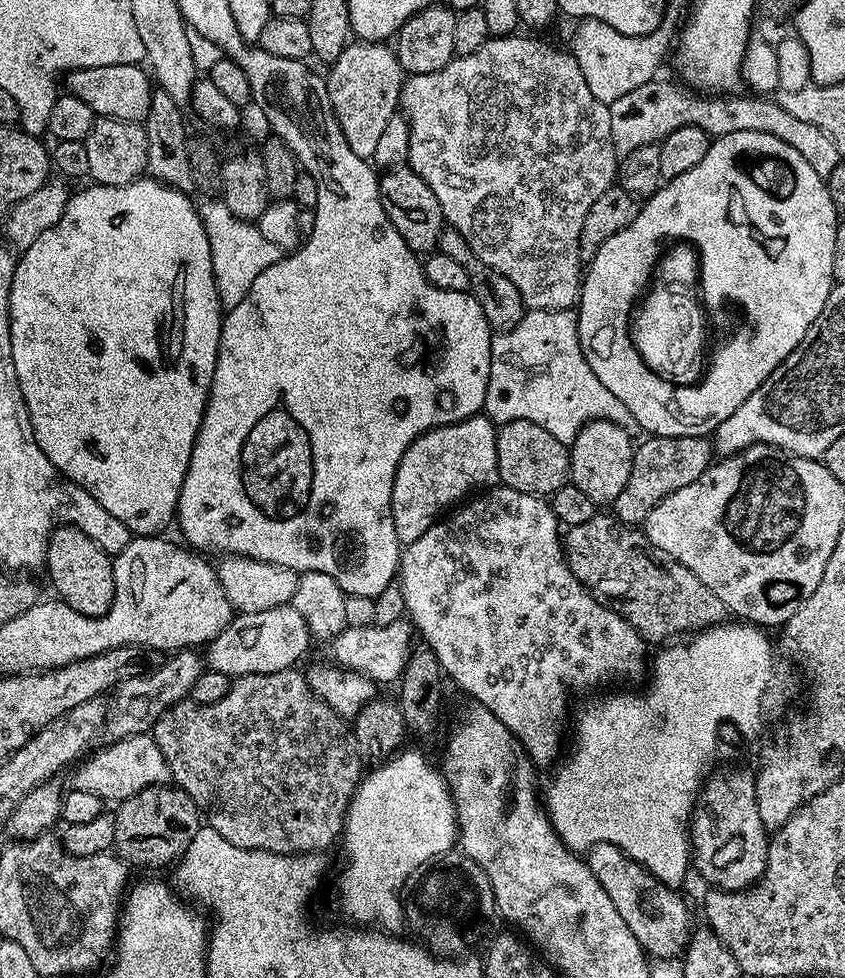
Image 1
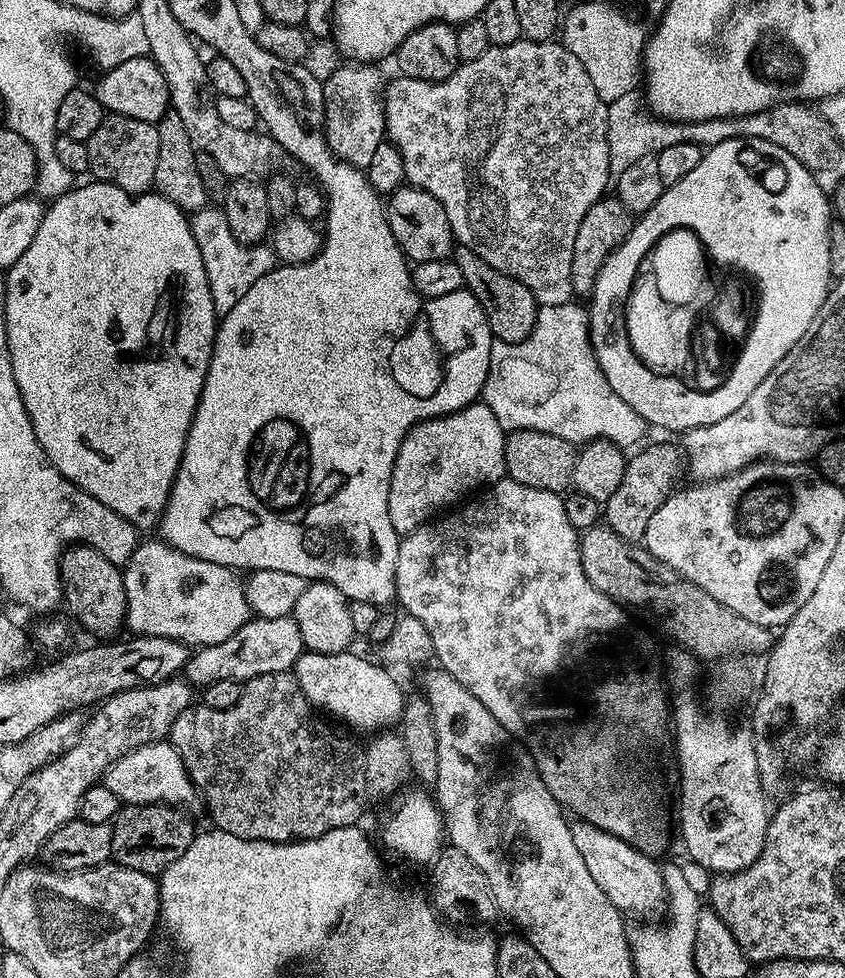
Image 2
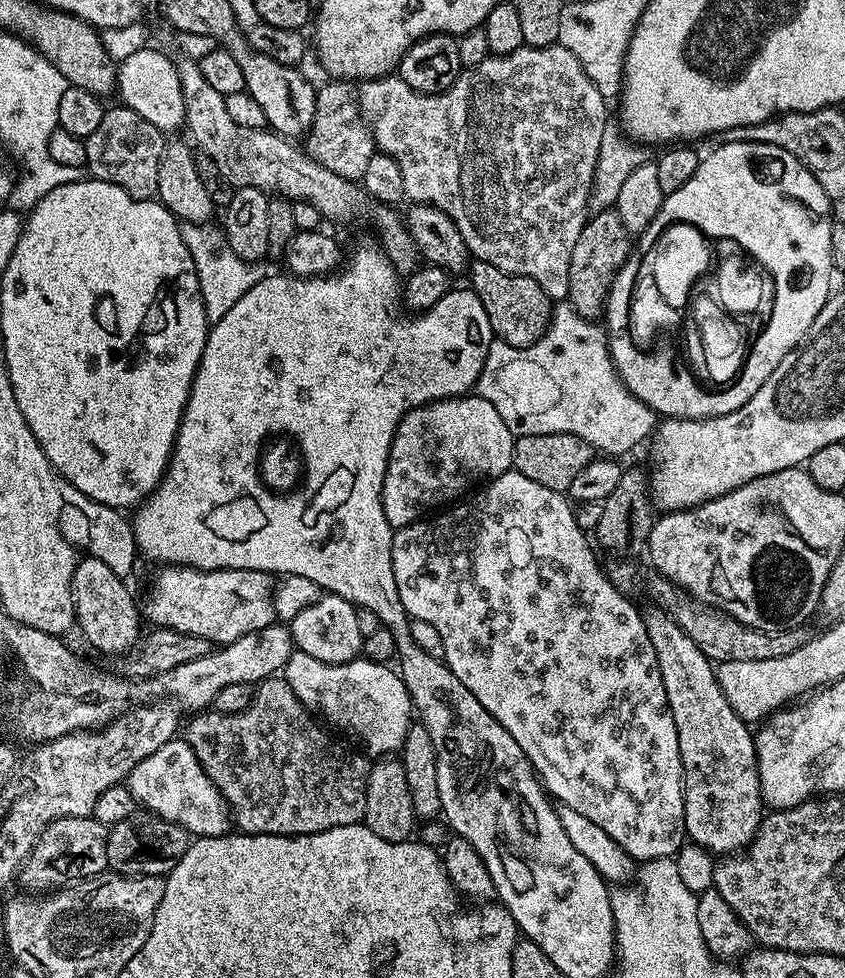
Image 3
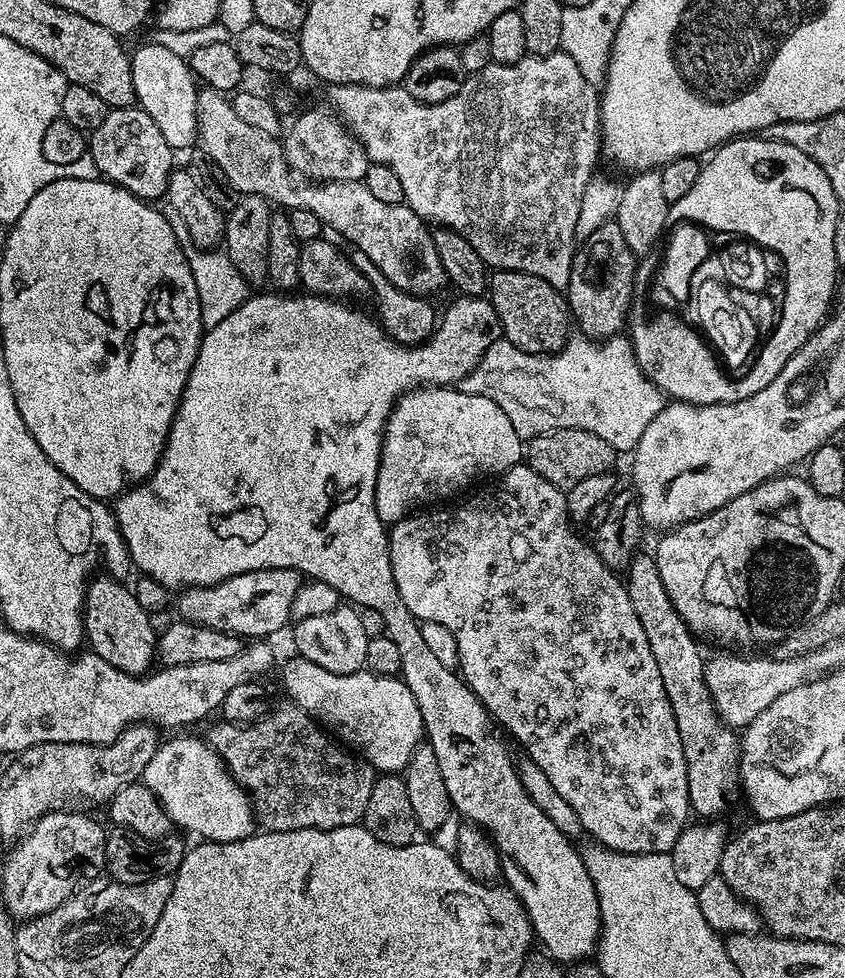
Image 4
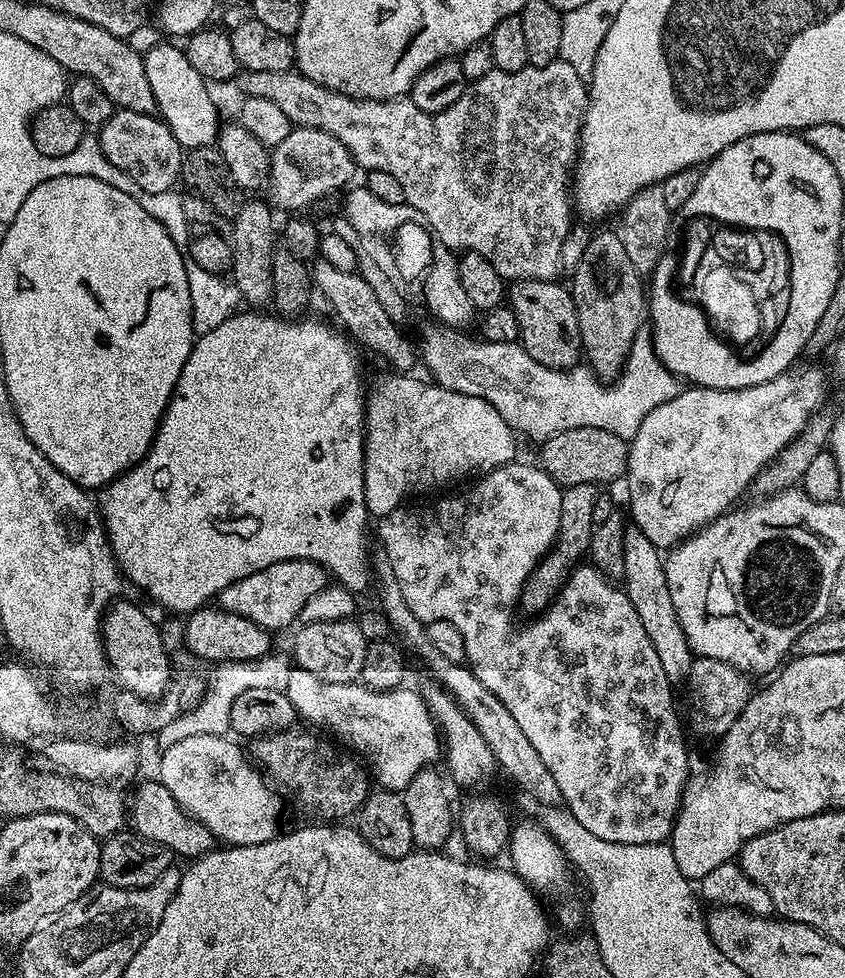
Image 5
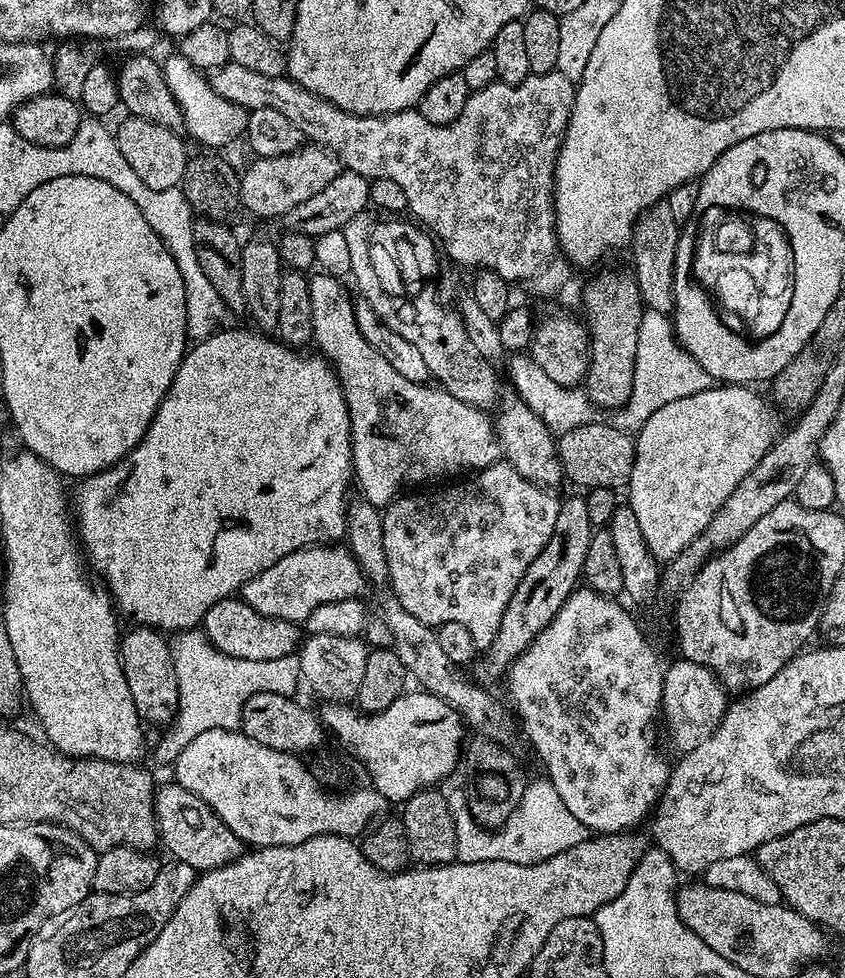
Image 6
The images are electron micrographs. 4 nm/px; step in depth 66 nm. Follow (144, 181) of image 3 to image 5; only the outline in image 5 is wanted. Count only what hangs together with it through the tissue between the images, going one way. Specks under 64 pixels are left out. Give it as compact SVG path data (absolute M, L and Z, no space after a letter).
M122 108L113 111L110 119L100 125L98 135L104 157L115 168L122 170L122 174L134 178L141 192L162 194L177 187L185 149L180 147L178 138L174 138L174 134L159 115Z

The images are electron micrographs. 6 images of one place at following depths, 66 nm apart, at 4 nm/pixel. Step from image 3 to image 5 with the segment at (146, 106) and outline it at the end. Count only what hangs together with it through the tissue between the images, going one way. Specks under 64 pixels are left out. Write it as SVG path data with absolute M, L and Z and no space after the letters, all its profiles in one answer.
M156 44L149 52L145 51L143 57L146 82L154 94L156 112L172 131L174 138L178 138L180 147L187 150L215 145L222 119L216 113L216 104L208 93L209 85L202 78L202 74L198 74L198 70L190 66L190 62L184 57L183 47Z

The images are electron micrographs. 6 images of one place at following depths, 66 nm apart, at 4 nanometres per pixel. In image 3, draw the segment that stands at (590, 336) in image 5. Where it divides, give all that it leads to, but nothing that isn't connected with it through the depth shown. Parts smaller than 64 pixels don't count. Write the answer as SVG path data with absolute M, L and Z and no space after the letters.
M614 210L593 212L574 242L574 254L570 254L570 286L567 303L571 304L579 316L587 320L599 321L604 315L604 304L610 294L610 286L616 271L624 265L632 252L634 240L622 226L622 218Z

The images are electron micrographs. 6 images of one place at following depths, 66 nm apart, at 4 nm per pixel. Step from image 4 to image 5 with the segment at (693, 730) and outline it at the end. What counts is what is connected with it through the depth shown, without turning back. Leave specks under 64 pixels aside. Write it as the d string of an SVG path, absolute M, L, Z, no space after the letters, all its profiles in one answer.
M628 526L622 538L622 559L624 562L624 579L622 587L630 598L646 635L650 637L658 662L662 662L662 670L666 670L666 678L673 682L683 681L688 675L693 662L693 654L686 642L686 634L682 634L682 622L678 622L678 614L674 610L674 602L670 602L670 586L664 573L664 556L661 549L646 538L641 528Z

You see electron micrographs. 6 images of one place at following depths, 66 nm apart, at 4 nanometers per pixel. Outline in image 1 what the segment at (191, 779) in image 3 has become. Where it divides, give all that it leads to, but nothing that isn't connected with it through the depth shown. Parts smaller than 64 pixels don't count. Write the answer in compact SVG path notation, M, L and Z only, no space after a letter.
M151 735L127 736L121 740L113 739L111 743L109 748L104 748L101 752L93 751L75 769L77 770L75 788L86 790L86 794L94 794L102 802L108 800L119 802L129 800L134 794L155 784L169 783L166 758L162 756L162 750L158 750L158 746L152 741Z

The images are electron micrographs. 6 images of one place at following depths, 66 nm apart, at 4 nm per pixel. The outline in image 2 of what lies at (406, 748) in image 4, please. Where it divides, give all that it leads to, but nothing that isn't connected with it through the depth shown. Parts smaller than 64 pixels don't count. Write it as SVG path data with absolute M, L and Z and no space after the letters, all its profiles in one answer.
M355 651L339 652L338 654L318 654L317 652L305 652L298 658L294 669L294 675L302 694L313 708L321 713L329 712L337 716L344 724L352 728L365 728L368 734L376 734L381 730L388 730L399 721L406 699L406 692L400 689L400 684L391 676L389 669L375 659L363 660L355 656Z

